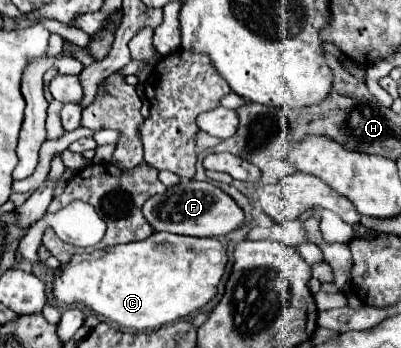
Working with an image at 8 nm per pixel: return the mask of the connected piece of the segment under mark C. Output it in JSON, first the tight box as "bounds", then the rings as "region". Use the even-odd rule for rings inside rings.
{"bounds":[52,232,228,330],"region":[[[154,232],[146,240],[116,244],[92,254],[74,254],[52,274],[52,302],[56,308],[86,308],[124,328],[154,330],[186,318],[216,296],[218,282],[228,262],[226,248],[216,238],[192,238],[170,232]]]}

